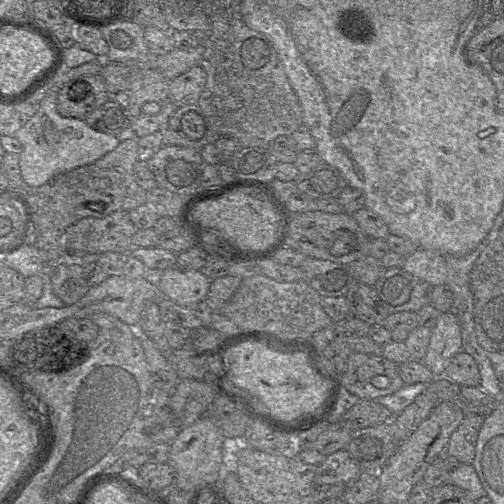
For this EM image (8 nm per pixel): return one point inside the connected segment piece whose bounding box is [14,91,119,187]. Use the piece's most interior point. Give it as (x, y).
(51, 145)

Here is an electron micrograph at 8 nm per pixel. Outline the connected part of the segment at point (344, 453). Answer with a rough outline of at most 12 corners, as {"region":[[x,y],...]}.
{"region":[[346,449],[316,467],[314,485],[349,484],[361,467]]}

